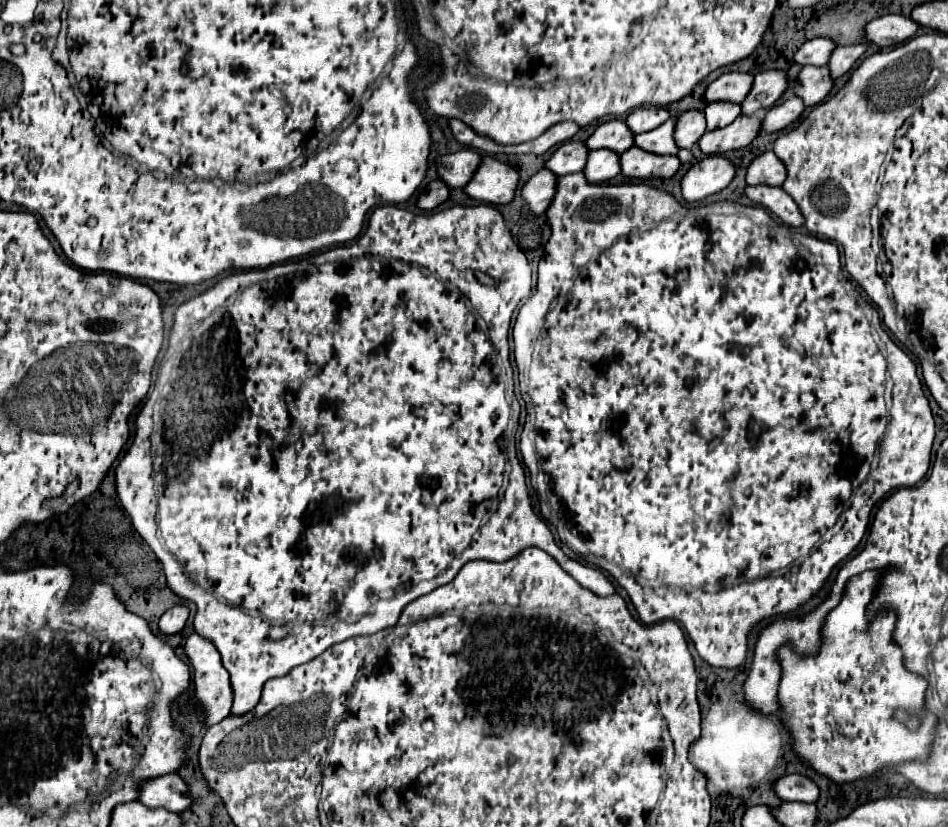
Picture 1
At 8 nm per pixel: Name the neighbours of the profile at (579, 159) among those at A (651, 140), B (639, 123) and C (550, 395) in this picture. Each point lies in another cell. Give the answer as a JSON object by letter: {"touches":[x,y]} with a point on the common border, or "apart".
{"A":"apart","B":"apart","C":{"touches":[570,173]}}

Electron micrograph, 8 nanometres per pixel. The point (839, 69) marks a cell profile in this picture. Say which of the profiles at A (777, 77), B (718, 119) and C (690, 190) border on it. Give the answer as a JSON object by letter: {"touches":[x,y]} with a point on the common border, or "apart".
{"A":"apart","B":"apart","C":"apart"}

